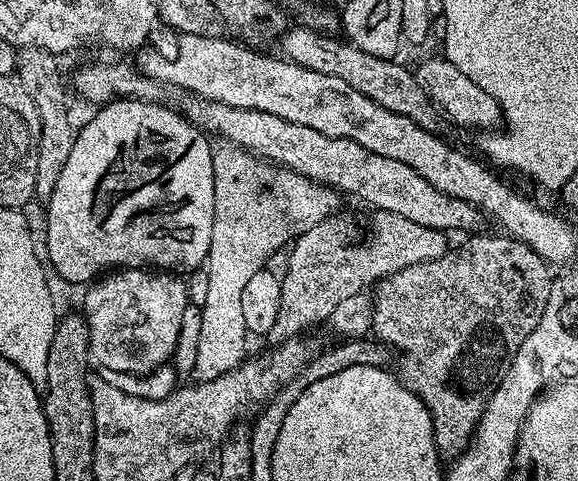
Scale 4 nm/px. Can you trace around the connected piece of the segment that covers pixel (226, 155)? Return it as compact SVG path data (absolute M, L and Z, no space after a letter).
M232 145L216 146L213 157L213 237L209 245L205 272L207 284L203 287L203 308L199 311L199 332L195 335L196 380L216 379L248 358L247 339L249 332L241 310L241 297L245 284L253 273L264 270L267 258L274 251L282 252L298 235L313 229L321 221L340 210L340 192L333 187L323 186L287 167L276 166L251 151Z

